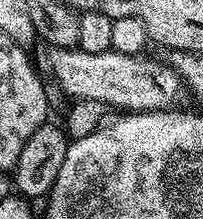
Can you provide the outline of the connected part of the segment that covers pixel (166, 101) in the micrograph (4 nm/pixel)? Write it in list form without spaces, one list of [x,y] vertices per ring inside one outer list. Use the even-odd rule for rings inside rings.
[[[80,48],[71,50],[50,49],[49,70],[53,73],[55,81],[61,85],[65,94],[70,94],[70,99],[86,98],[87,100],[99,100],[107,104],[117,112],[148,112],[151,110],[171,110],[180,107],[181,101],[187,98],[187,87],[181,77],[170,69],[167,64],[161,66],[152,62],[149,56],[127,56],[113,49],[107,52],[83,52]]]

